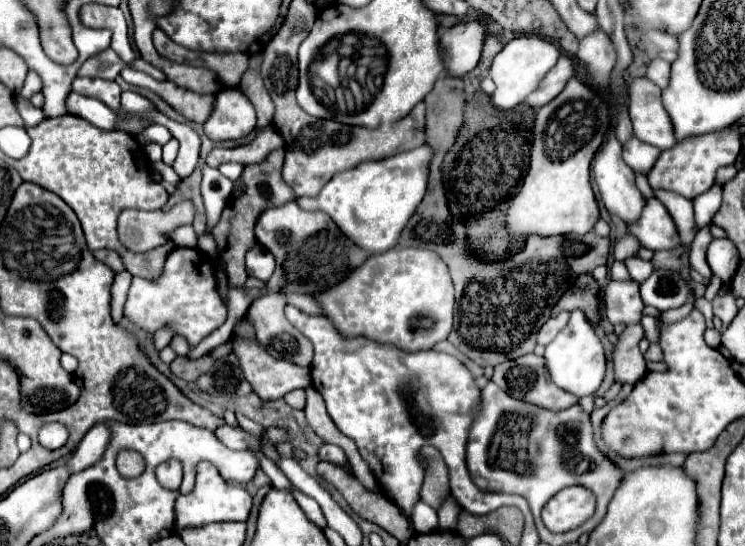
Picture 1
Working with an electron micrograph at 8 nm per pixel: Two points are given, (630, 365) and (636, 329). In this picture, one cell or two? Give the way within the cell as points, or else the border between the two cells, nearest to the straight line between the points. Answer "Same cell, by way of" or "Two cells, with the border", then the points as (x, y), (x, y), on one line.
Same cell, by way of (623, 353)

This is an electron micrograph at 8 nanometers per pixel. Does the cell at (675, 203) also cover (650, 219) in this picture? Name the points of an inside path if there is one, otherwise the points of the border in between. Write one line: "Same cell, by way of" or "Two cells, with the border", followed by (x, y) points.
Two cells, with the border (655, 197), (663, 203), (668, 213), (673, 217), (683, 244)

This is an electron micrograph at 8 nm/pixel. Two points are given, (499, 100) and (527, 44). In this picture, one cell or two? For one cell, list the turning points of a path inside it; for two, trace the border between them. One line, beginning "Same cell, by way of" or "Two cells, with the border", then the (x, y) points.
Same cell, by way of (515, 72)

